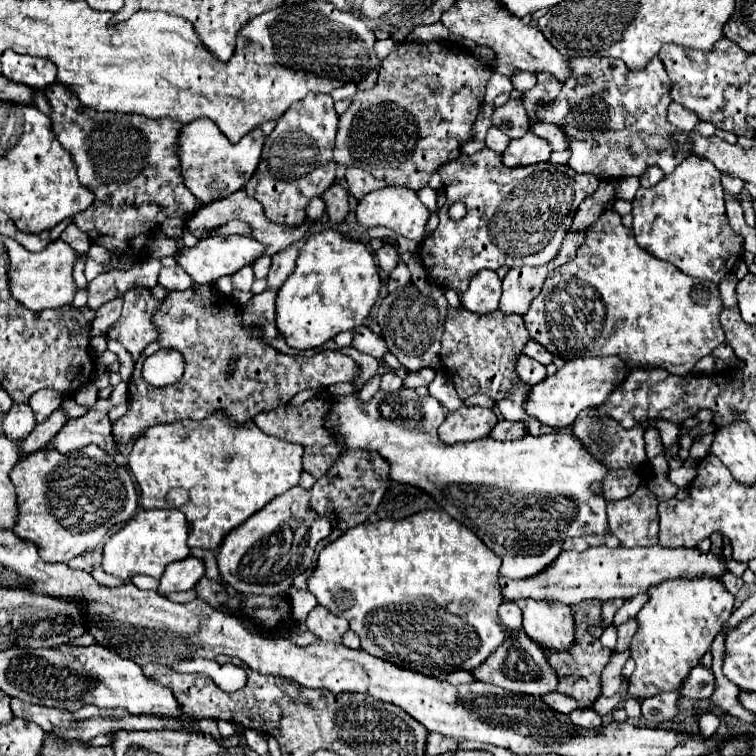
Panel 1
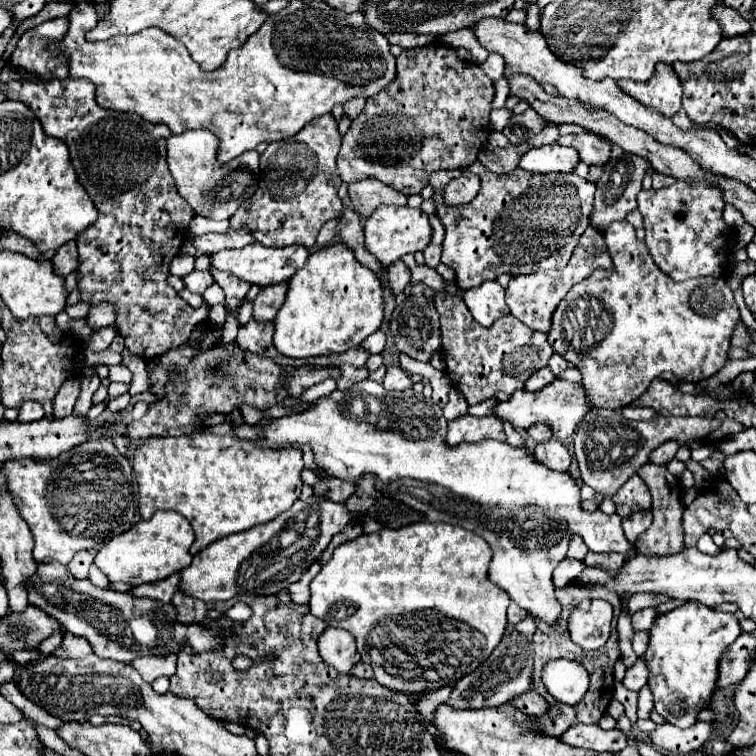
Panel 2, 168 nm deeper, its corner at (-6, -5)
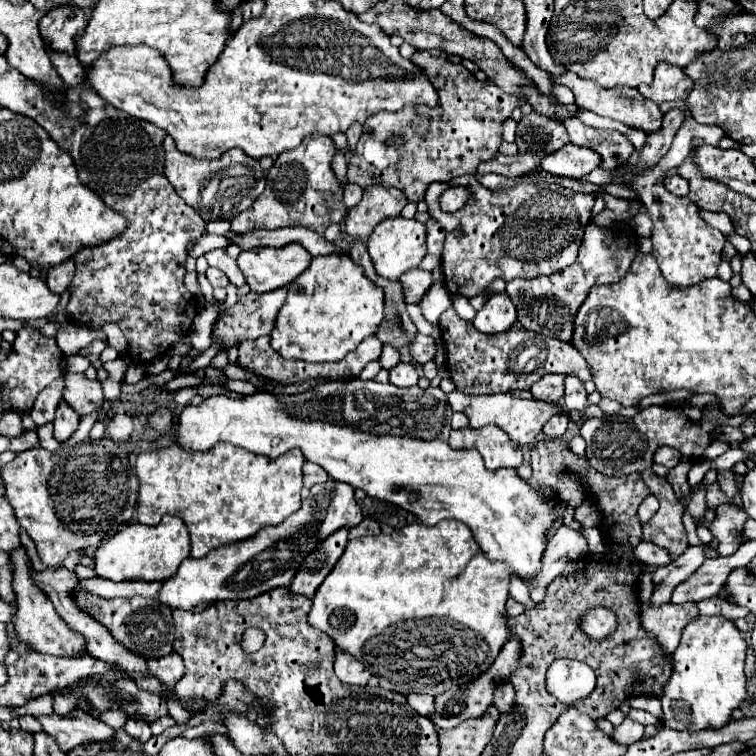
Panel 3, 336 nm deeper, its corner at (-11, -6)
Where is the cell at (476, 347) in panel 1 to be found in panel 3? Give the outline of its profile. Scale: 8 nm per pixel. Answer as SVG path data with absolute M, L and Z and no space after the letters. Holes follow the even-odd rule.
M453 306L445 310L439 318L441 338L447 348L447 368L451 368L451 378L457 390L465 394L499 394L511 390L529 390L533 384L533 370L551 370L553 374L571 374L581 382L593 378L587 360L579 350L569 342L559 342L555 338L543 338L523 330L517 322L503 334L479 334L471 322L461 320Z

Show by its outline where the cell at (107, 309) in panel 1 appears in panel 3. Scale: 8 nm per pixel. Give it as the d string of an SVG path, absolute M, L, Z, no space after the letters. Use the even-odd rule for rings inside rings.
M93 340L89 346L85 346L83 350L79 350L79 354L81 356L85 356L85 358L89 358L91 362L97 362L99 360L99 354L105 350L105 342L103 340Z

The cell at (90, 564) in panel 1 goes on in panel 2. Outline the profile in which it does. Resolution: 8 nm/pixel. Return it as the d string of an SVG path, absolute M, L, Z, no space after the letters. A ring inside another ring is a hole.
M82 551L82 553L74 555L74 559L68 563L68 569L74 577L88 579L88 569L90 569L92 563L94 563L94 555L88 553L88 551Z

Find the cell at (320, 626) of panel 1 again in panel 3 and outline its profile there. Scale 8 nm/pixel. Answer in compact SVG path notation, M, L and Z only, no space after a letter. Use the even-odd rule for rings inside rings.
M337 650L335 656L335 674L341 682L355 686L365 686L367 680L371 678L371 672L359 660L351 658L349 654L343 654L341 650Z

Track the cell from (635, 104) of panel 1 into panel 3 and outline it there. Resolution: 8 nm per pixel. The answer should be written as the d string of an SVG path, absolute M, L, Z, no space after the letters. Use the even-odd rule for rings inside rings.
M659 62L655 66L655 80L649 86L637 86L637 90L649 100L661 104L667 100L685 100L691 92L693 80L683 72L683 68L669 62Z

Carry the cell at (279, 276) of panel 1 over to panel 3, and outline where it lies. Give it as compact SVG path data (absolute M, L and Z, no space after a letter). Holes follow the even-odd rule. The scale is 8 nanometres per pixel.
M287 288L273 290L271 294L255 294L255 292L249 292L247 296L241 296L235 306L225 308L221 312L221 316L217 318L217 322L213 324L211 340L213 342L219 340L221 342L221 350L229 350L233 346L241 344L243 340L253 340L253 338L259 338L263 334L271 334L273 324L275 324L275 318L277 318L277 312L283 306L285 298L287 298Z

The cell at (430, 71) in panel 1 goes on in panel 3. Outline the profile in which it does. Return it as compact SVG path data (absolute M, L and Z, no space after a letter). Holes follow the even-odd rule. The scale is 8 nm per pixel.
M417 50L411 58L411 62L417 62L419 68L423 68L425 74L431 74L431 82L439 92L439 106L435 110L427 110L427 106L419 110L403 108L399 112L379 112L371 116L365 126L361 140L357 144L357 150L351 158L351 164L347 168L347 180L353 184L359 184L361 188L367 186L395 186L403 190L409 202L419 202L433 182L449 182L457 176L475 174L477 166L481 162L489 162L497 156L499 144L503 142L503 122L511 118L511 112L521 104L517 96L505 94L499 86L493 82L477 80L463 64L453 64L447 60L447 54L443 50Z

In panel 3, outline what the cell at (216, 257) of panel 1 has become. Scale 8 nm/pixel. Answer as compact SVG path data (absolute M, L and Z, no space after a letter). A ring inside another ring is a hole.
M297 242L283 248L243 250L237 258L237 264L253 292L269 292L289 286L307 270L309 262L311 254Z

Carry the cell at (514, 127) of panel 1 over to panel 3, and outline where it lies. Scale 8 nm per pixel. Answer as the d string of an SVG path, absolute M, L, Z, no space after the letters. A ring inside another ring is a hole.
M531 112L517 124L517 146L521 154L541 150L543 154L551 154L565 144L569 144L569 136L563 122L555 124L555 120Z

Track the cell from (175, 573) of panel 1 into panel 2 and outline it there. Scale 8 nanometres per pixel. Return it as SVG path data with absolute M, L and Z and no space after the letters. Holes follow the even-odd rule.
M174 573L166 581L158 581L154 585L138 585L132 589L132 593L136 597L150 597L150 599L170 603L178 589L180 589L180 573Z

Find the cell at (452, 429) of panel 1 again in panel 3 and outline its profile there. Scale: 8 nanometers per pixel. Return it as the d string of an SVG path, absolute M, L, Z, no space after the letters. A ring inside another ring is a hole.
M483 426L483 428L463 428L463 430L451 430L449 446L453 450L463 448L475 448L483 460L487 470L499 470L499 468L519 468L523 462L523 452L519 446L515 446L503 430L497 426Z

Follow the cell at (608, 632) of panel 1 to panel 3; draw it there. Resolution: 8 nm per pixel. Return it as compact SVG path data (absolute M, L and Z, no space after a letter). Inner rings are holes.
M629 699L625 700L620 706L621 711L625 714L625 720L613 728L611 732L611 738L617 742L617 744L631 744L631 742L637 742L641 736L643 736L643 726L635 720L629 718Z

